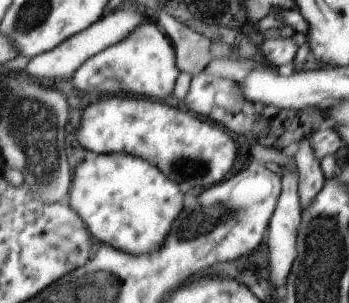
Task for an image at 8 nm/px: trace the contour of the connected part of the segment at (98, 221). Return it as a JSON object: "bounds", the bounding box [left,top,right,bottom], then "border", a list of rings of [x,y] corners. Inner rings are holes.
{"bounds":[71,154,183,255],"border":[[[101,154],[76,166],[71,187],[71,208],[86,222],[101,244],[139,255],[159,250],[173,222],[183,212],[183,190],[148,160],[132,154]]]}

